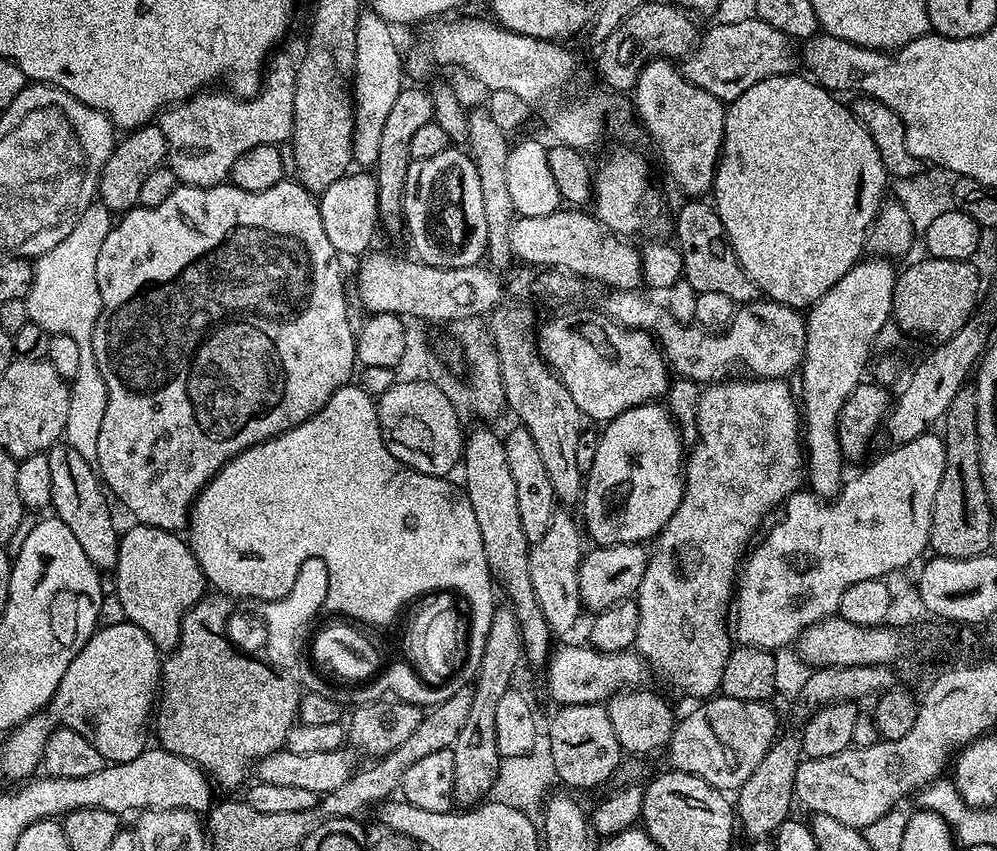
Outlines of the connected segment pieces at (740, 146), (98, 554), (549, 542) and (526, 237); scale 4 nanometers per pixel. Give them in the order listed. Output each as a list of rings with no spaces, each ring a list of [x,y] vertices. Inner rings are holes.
[[[789,74],[766,78],[750,86],[746,94],[727,105],[724,114],[724,141],[720,147],[720,161],[716,164],[716,177],[710,193],[716,213],[718,218],[722,218],[722,226],[742,270],[746,270],[757,289],[774,303],[785,304],[797,310],[811,308],[818,298],[822,298],[822,294],[826,294],[826,290],[830,290],[830,286],[834,286],[834,282],[838,282],[838,278],[842,278],[842,274],[849,272],[856,265],[856,261],[865,255],[872,223],[876,221],[876,216],[886,200],[884,187],[890,183],[888,171],[882,166],[882,158],[878,155],[878,146],[874,146],[874,138],[870,138],[862,122],[854,118],[851,107],[840,100],[843,99],[837,98],[807,75]]]
[[[65,442],[53,444],[46,455],[50,465],[51,507],[55,510],[55,517],[70,527],[74,538],[81,543],[88,561],[97,571],[115,569],[120,533],[113,524],[110,498],[95,467],[88,464],[76,449]]]
[[[558,510],[554,518],[550,518],[550,526],[546,529],[545,536],[538,543],[531,545],[528,553],[530,582],[534,585],[534,596],[538,598],[538,606],[542,606],[542,618],[546,618],[549,630],[557,637],[566,635],[575,626],[580,612],[582,613],[578,570],[586,551],[585,537],[582,535],[577,517],[575,520],[568,512],[571,511]]]
[[[559,208],[535,218],[517,217],[508,235],[513,257],[534,265],[528,266],[566,271],[604,284],[610,290],[635,291],[643,281],[639,249],[621,240],[619,235],[609,233],[593,213],[582,208]]]

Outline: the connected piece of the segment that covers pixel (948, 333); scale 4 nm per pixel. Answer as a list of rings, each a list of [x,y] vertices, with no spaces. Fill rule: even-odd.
[[[922,258],[897,273],[892,320],[901,333],[937,345],[956,336],[973,317],[980,292],[980,274],[973,261]]]

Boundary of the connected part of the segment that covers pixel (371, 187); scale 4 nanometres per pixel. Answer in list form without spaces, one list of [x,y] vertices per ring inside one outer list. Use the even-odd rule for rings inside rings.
[[[352,170],[347,176],[330,182],[324,192],[319,193],[318,203],[322,214],[322,230],[330,238],[330,246],[344,258],[360,258],[373,247],[372,239],[378,233],[378,186],[375,175],[368,170]]]

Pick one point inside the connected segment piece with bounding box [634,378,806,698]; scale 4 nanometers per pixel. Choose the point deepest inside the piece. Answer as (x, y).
(748, 460)

